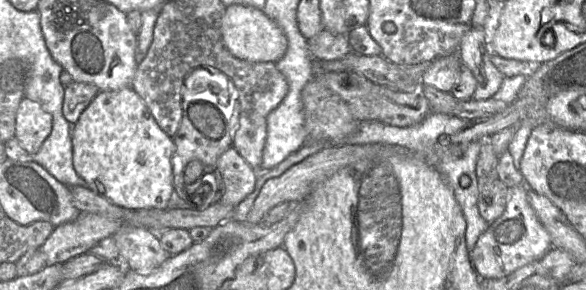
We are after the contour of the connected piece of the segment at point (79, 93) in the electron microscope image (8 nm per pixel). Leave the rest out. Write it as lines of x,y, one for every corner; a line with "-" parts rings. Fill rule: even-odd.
72,81
64,87
62,114
75,124
92,99
100,92
93,84

